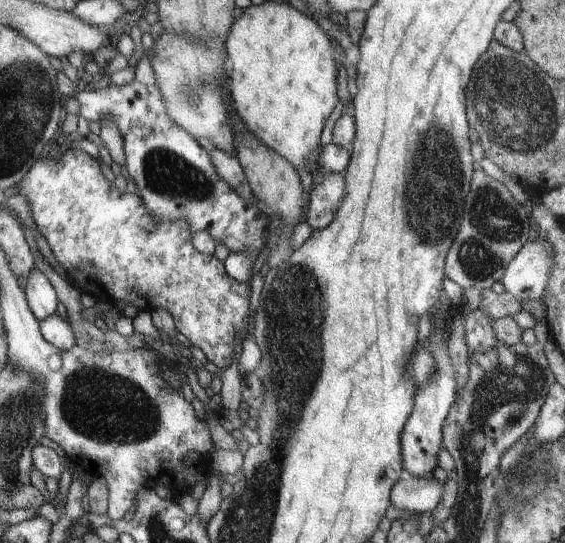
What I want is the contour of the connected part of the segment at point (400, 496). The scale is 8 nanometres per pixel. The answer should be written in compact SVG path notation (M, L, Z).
M407 476L392 486L390 505L393 508L421 513L436 507L442 493L442 483L433 477L428 480Z

